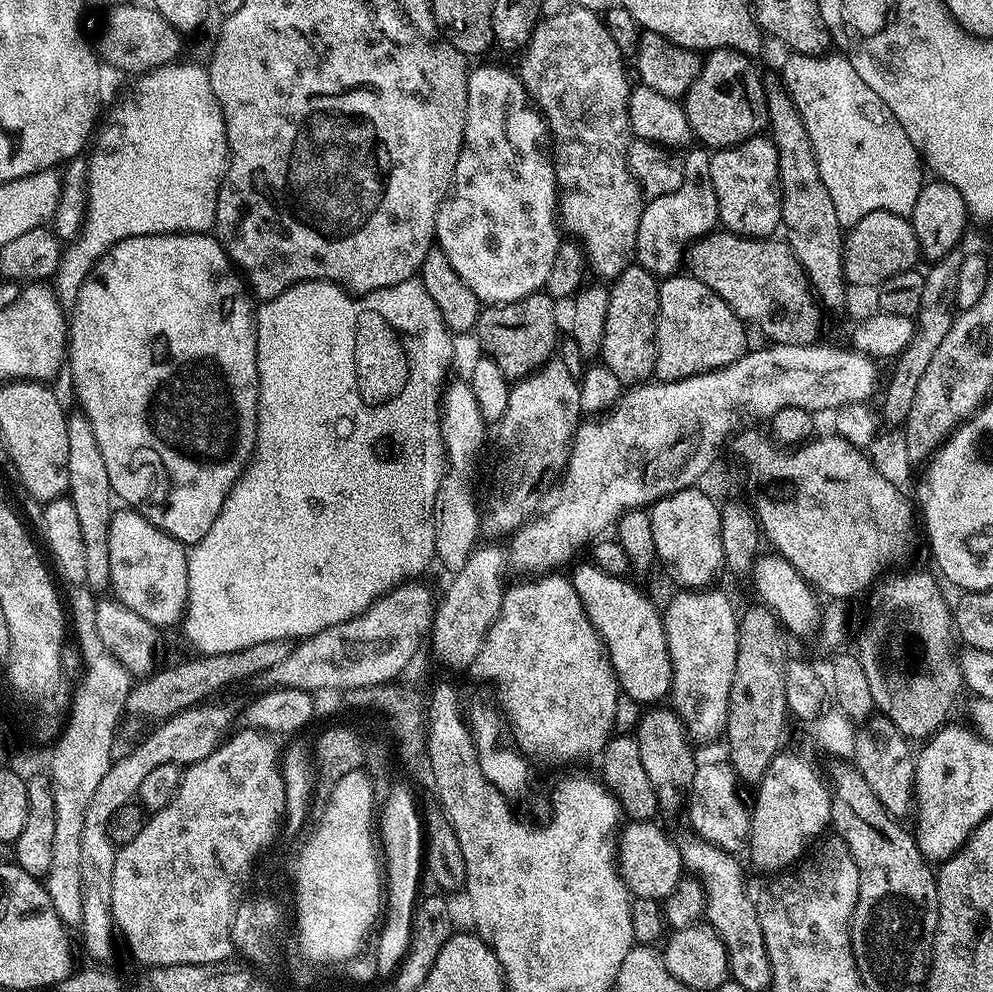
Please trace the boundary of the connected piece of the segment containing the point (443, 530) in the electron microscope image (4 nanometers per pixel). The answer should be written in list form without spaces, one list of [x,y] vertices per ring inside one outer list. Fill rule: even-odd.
[[[464,380],[445,385],[438,409],[446,467],[434,502],[435,557],[449,571],[448,573],[455,574],[465,566],[470,553],[477,547],[478,534],[481,535],[482,532],[482,514],[476,506],[473,474],[488,424],[478,407],[472,388]]]

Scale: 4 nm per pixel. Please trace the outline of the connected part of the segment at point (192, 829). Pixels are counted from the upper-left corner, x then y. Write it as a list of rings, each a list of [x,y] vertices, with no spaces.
[[[245,726],[241,732],[233,731],[220,744],[214,754],[202,758],[202,762],[194,762],[183,769],[180,785],[164,808],[155,809],[145,819],[142,830],[134,842],[119,845],[116,861],[114,862],[114,898],[112,899],[112,922],[117,933],[124,935],[128,943],[128,952],[141,966],[148,968],[174,966],[175,964],[211,964],[219,965],[232,952],[232,915],[236,912],[236,903],[240,895],[245,895],[246,885],[252,874],[252,863],[257,849],[268,841],[273,825],[278,819],[285,817],[284,803],[286,790],[283,788],[283,774],[281,772],[281,745],[276,745],[271,735],[260,729]]]

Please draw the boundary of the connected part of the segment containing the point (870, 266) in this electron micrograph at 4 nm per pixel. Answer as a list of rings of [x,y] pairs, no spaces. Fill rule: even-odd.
[[[874,210],[870,214],[866,214],[866,218],[862,218],[857,224],[851,225],[843,233],[843,245],[844,278],[851,287],[853,284],[856,288],[879,289],[880,285],[887,282],[890,278],[894,278],[903,272],[913,271],[919,265],[916,263],[922,259],[919,238],[912,228],[911,219],[907,216],[890,214],[886,210]]]

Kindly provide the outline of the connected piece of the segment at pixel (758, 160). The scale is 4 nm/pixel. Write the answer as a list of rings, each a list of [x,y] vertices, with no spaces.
[[[767,135],[751,136],[749,140],[734,145],[732,148],[721,148],[711,153],[710,182],[714,186],[714,194],[718,198],[719,223],[729,232],[737,236],[768,238],[775,228],[781,227],[781,195],[776,147]]]

